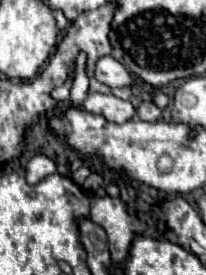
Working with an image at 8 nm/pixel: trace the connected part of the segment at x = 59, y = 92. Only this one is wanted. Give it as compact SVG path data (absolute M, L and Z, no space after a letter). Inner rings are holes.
M70 75L68 81L63 86L54 88L51 93L52 97L60 102L69 100L70 89L73 85L74 79L75 75Z

